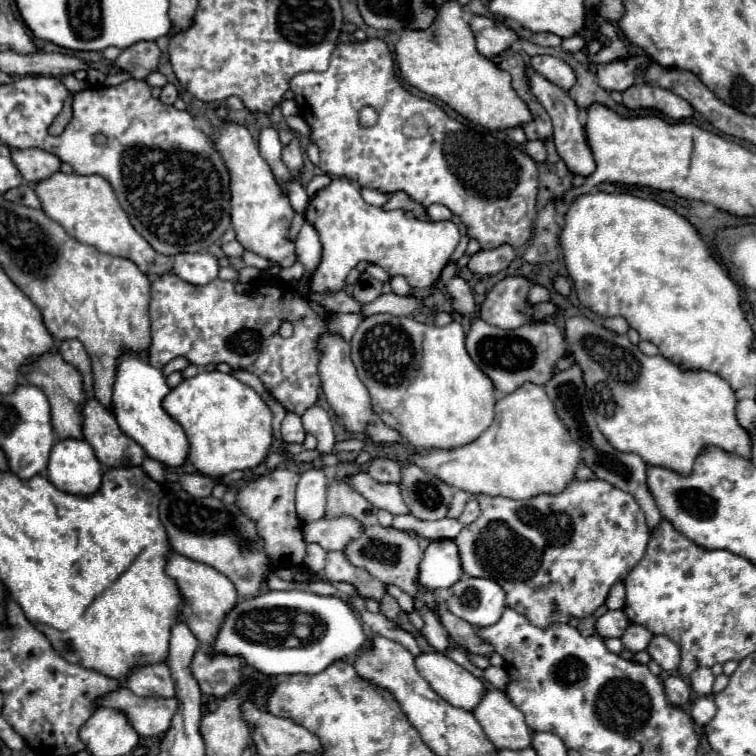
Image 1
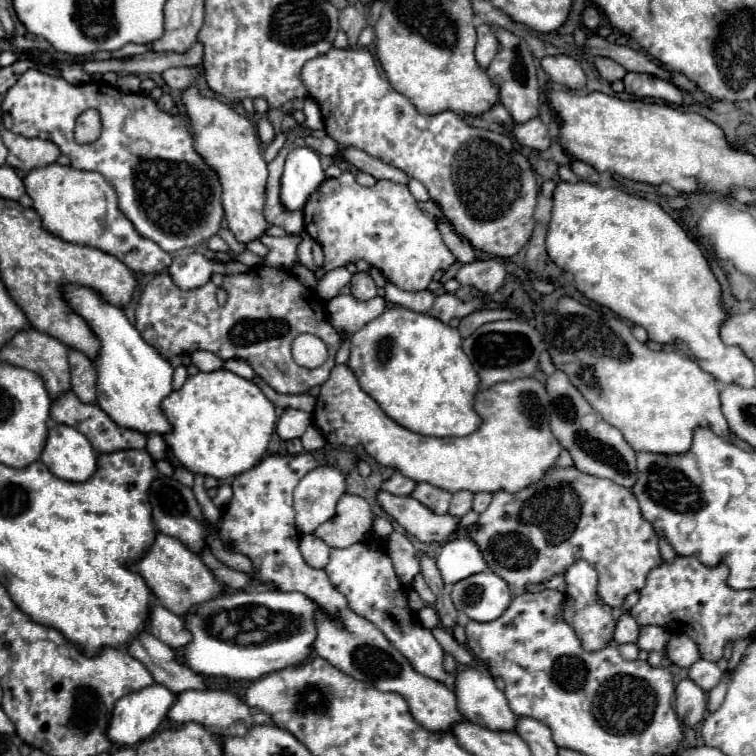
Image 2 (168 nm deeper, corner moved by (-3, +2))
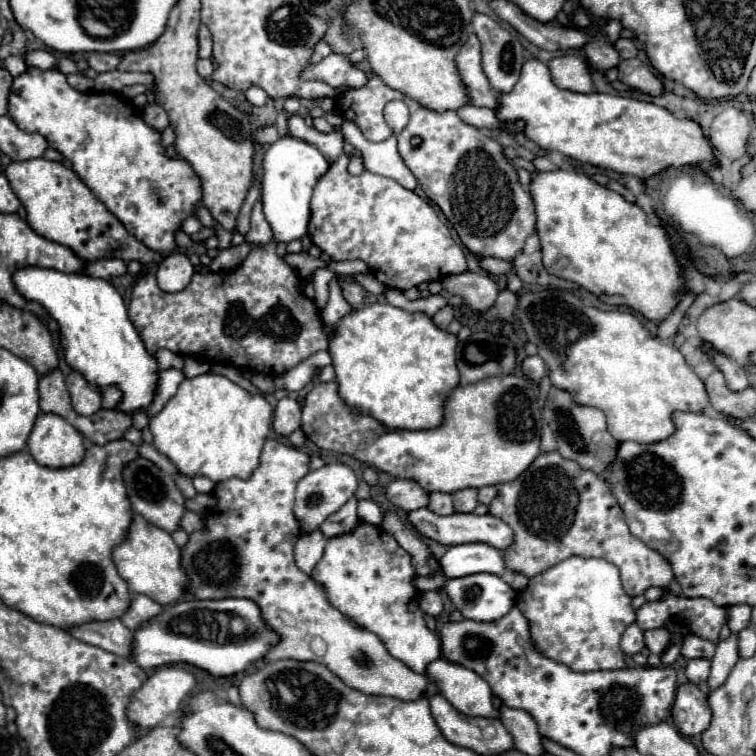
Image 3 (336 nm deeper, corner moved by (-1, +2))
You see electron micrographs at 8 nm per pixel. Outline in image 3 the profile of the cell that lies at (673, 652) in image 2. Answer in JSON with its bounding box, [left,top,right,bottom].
[682,635,716,659]

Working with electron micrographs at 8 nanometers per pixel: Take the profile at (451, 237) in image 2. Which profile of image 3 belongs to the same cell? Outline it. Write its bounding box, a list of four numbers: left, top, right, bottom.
[480,257,512,275]

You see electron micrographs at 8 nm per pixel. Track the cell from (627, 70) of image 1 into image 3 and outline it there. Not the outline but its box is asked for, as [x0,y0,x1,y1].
[582,31,620,71]

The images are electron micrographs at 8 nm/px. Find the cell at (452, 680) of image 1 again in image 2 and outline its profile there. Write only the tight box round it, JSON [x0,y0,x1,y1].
[326,541,456,689]

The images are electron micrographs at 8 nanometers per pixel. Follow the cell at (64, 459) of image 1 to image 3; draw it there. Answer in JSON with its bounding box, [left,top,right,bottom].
[28,413,86,469]

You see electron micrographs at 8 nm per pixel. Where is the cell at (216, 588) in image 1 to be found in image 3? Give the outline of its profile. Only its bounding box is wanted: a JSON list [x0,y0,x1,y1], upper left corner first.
[112,515,188,605]

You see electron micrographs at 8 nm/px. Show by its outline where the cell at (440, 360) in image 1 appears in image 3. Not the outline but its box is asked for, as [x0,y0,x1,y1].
[328,303,458,429]

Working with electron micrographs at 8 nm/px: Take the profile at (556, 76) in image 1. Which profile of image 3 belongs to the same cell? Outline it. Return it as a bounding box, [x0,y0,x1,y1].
[548,55,594,93]

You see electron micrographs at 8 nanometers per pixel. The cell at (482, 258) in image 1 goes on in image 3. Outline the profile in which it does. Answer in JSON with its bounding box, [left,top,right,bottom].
[442,271,498,311]

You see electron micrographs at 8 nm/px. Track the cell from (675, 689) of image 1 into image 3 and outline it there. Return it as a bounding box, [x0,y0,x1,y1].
[672,683,712,737]

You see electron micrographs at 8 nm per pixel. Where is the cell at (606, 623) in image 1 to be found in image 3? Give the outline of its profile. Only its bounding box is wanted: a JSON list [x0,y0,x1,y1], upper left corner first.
[622,623,644,655]

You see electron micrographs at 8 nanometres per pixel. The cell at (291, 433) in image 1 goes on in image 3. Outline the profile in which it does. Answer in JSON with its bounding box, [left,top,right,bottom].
[274,397,300,435]

